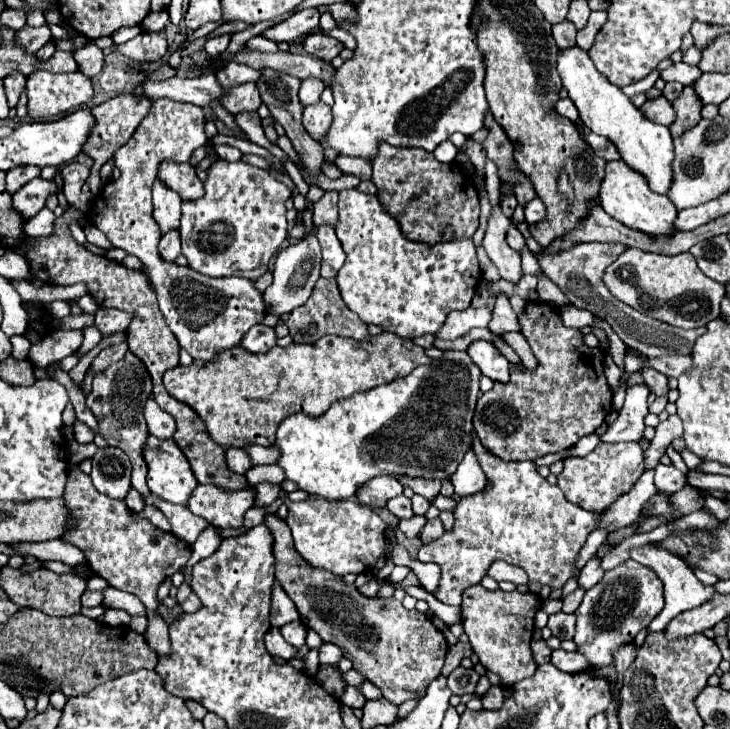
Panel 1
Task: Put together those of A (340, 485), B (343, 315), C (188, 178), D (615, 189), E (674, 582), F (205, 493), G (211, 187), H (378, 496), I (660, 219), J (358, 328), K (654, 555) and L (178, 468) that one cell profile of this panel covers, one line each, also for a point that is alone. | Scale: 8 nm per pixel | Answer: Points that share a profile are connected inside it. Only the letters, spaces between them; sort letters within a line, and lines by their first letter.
A
B J
C
D I
E K
F
G
H
L

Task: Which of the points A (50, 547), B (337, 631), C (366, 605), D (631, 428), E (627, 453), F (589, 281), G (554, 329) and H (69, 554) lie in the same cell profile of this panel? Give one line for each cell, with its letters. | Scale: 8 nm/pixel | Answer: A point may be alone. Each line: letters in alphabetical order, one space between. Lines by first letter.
A H
B C
D
E
F
G

